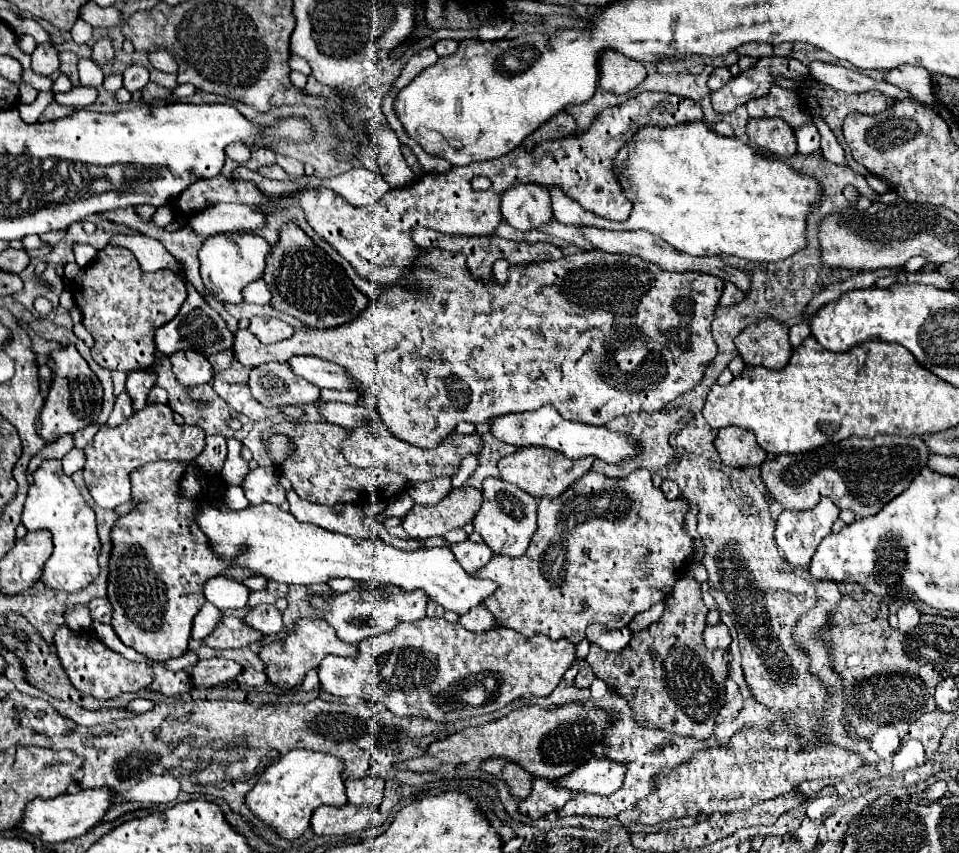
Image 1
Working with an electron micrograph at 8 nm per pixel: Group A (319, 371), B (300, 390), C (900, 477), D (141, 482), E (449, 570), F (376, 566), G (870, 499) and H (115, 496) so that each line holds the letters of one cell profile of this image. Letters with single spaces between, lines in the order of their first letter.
A
B
C G
D
E F
H

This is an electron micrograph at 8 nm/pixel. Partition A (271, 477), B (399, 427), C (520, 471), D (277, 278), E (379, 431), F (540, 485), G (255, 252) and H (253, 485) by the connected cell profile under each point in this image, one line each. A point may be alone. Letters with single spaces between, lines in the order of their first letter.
A H
B
C F
D
E
G

